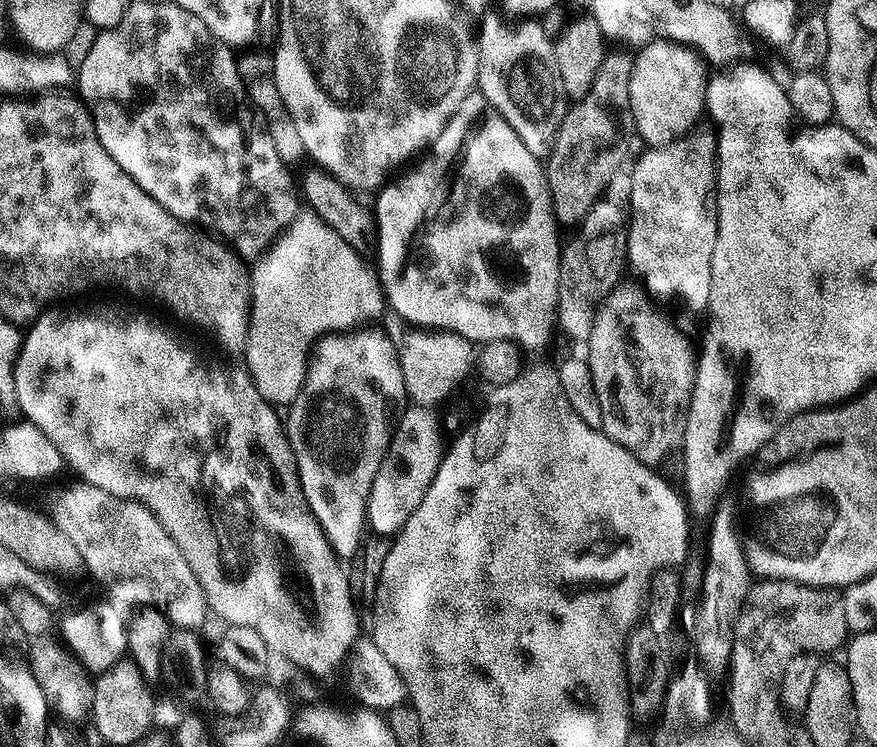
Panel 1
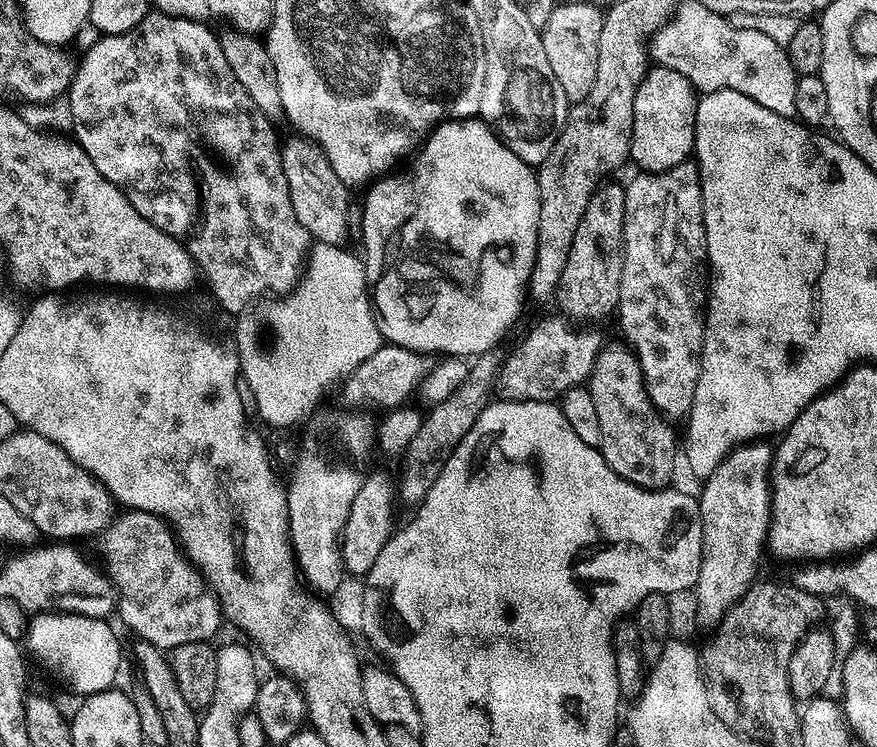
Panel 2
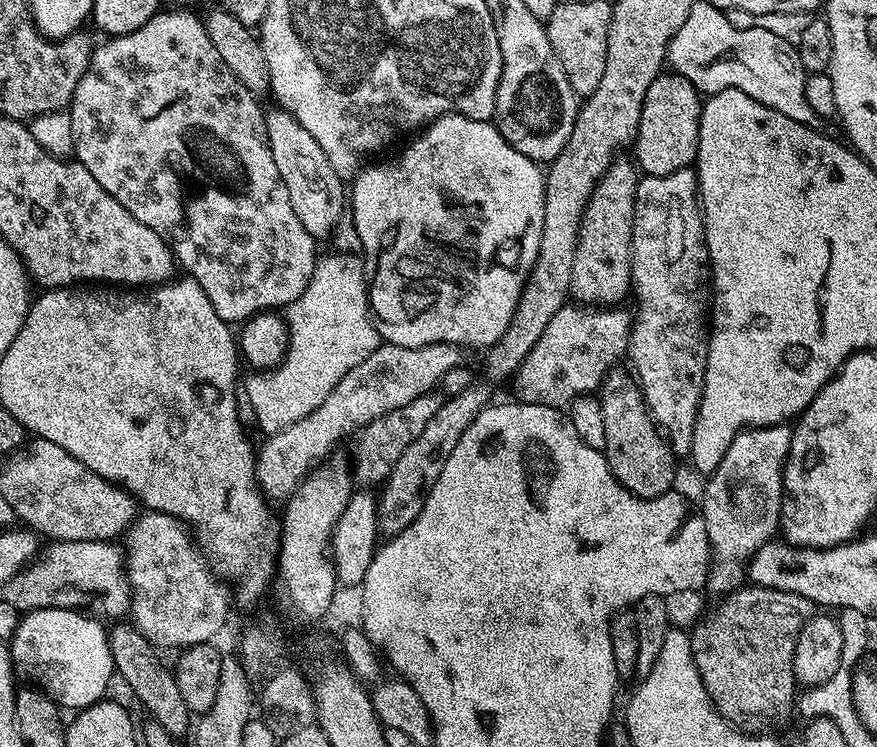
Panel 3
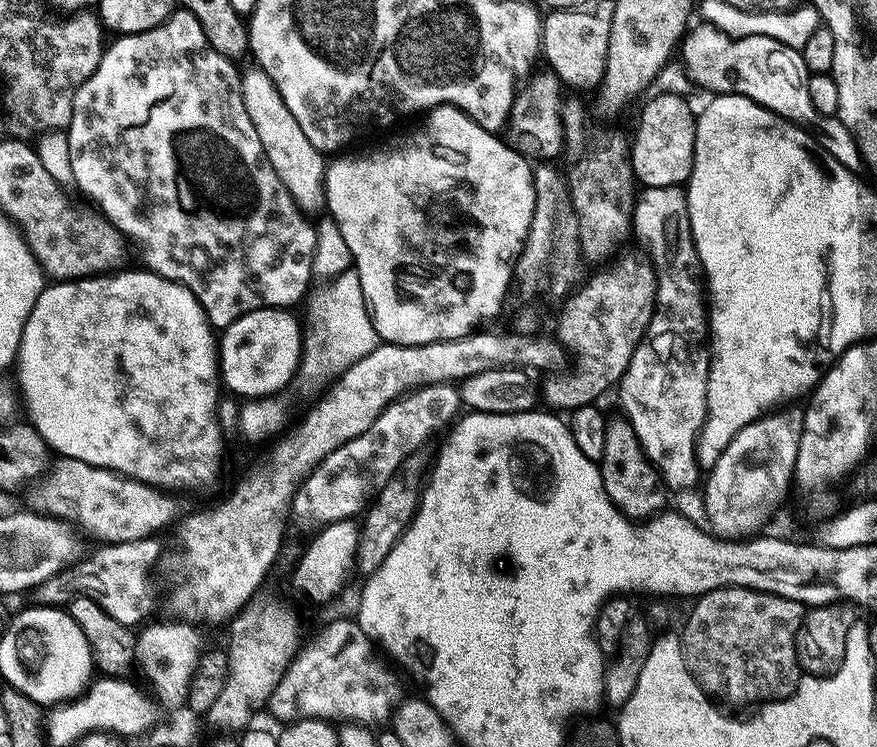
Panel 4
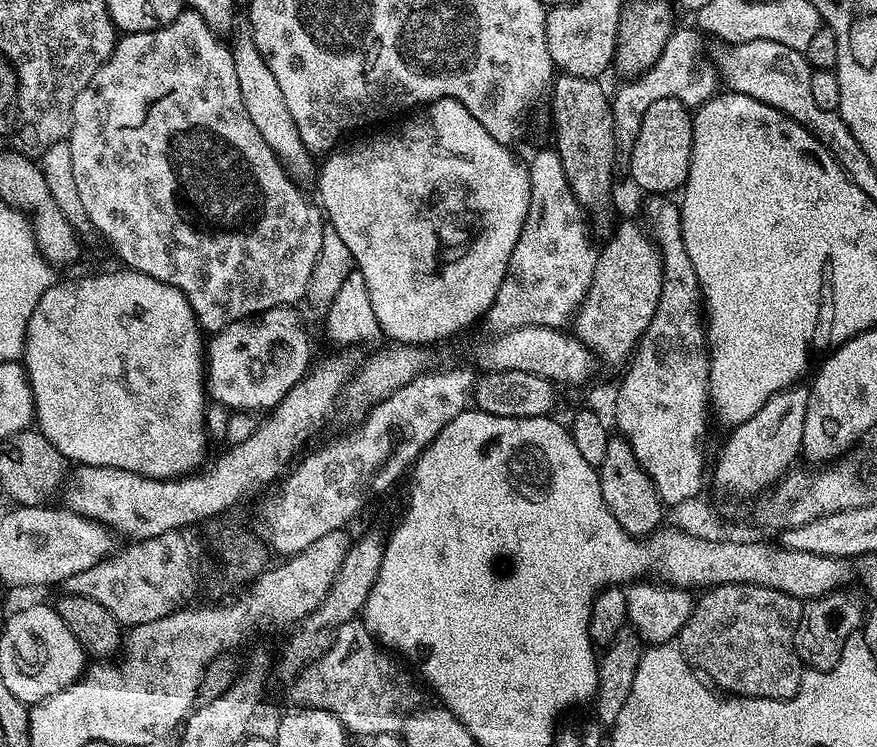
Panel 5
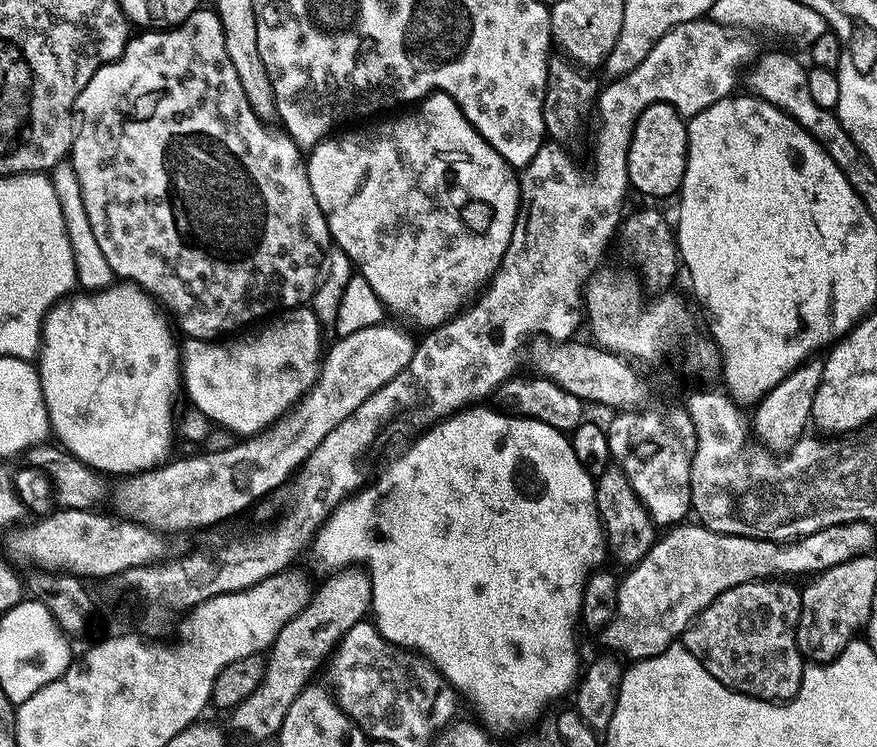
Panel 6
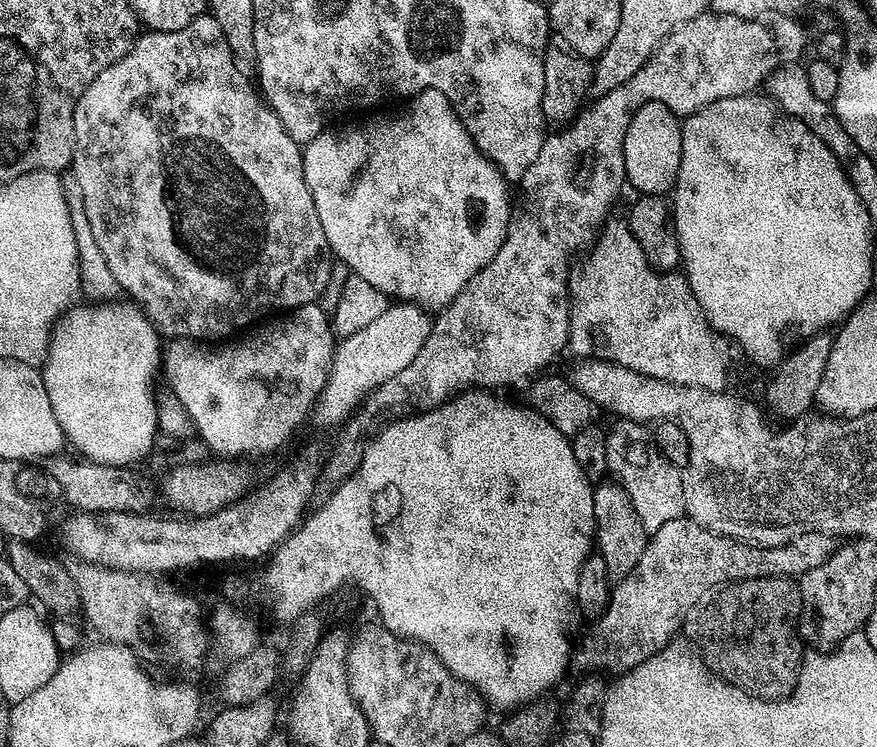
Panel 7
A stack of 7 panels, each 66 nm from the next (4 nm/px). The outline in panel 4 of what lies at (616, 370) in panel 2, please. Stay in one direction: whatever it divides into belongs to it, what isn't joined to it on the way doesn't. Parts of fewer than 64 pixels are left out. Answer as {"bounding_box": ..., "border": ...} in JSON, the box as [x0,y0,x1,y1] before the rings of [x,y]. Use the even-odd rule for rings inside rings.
{"bounding_box":[598,419,669,518],"border":[[[609,419],[606,430],[606,450],[598,461],[606,486],[606,494],[629,518],[651,518],[665,507],[669,493],[660,473],[649,461],[627,419]]]}

